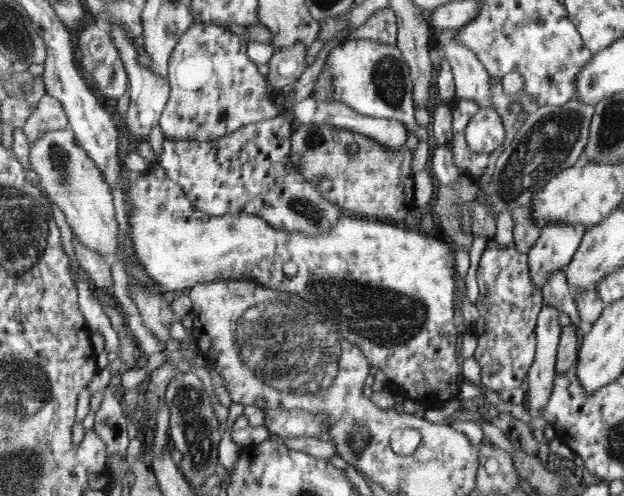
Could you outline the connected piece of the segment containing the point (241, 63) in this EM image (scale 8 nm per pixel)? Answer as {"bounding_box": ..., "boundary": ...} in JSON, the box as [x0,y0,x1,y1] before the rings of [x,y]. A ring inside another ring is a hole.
{"bounding_box":[158,22,277,140],"boundary":[[[194,22],[172,53],[168,82],[170,96],[158,125],[166,140],[217,140],[245,125],[277,117],[277,108],[267,98],[265,78],[247,58],[247,42],[243,44],[241,38],[227,27]]]}

